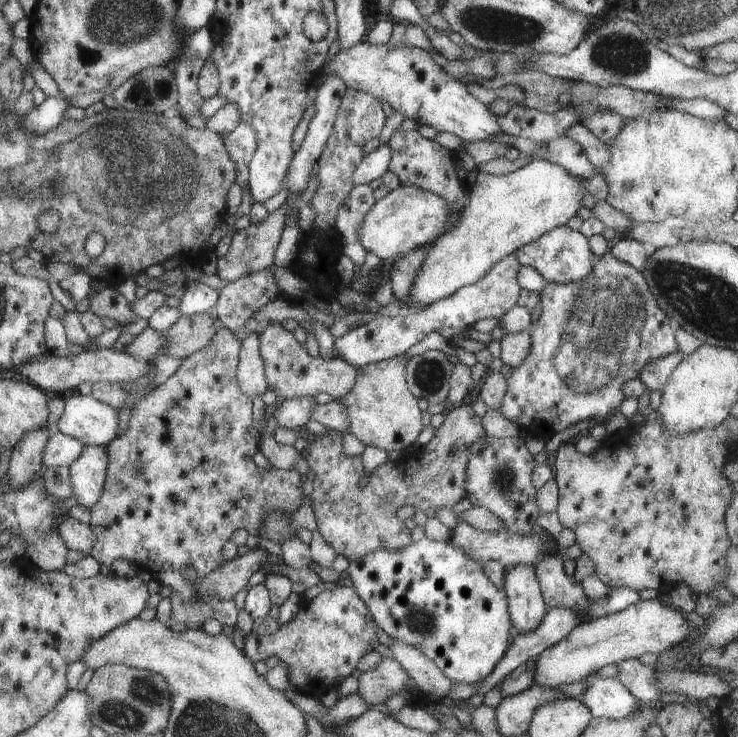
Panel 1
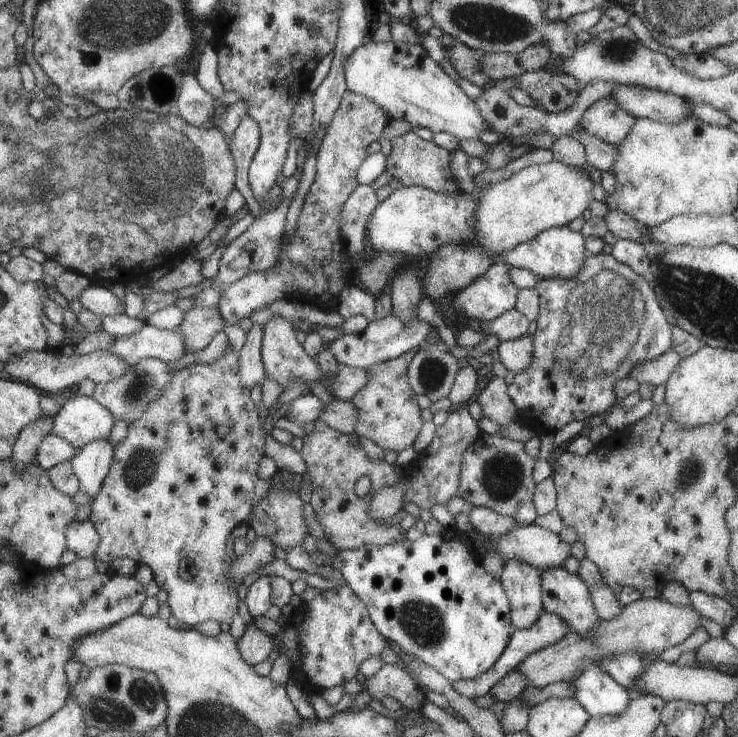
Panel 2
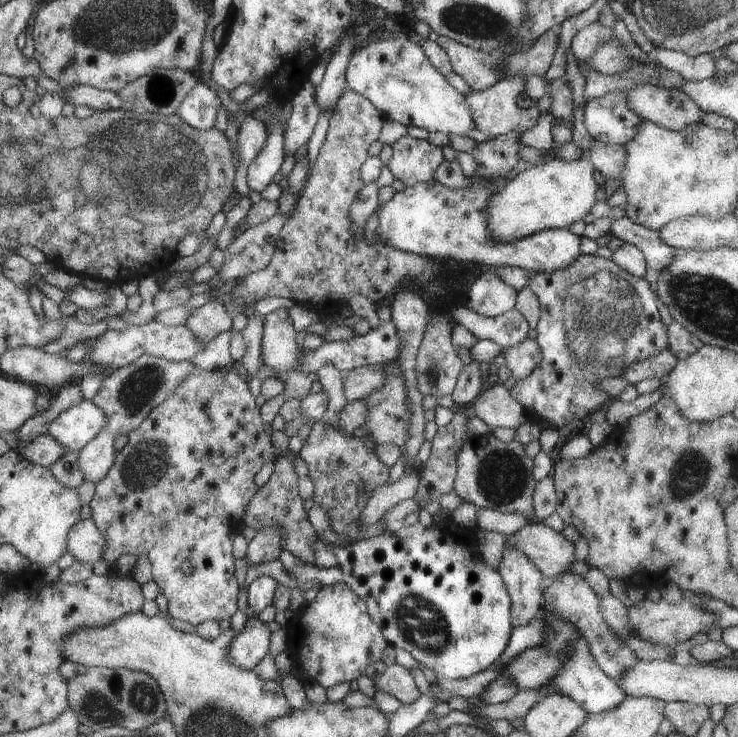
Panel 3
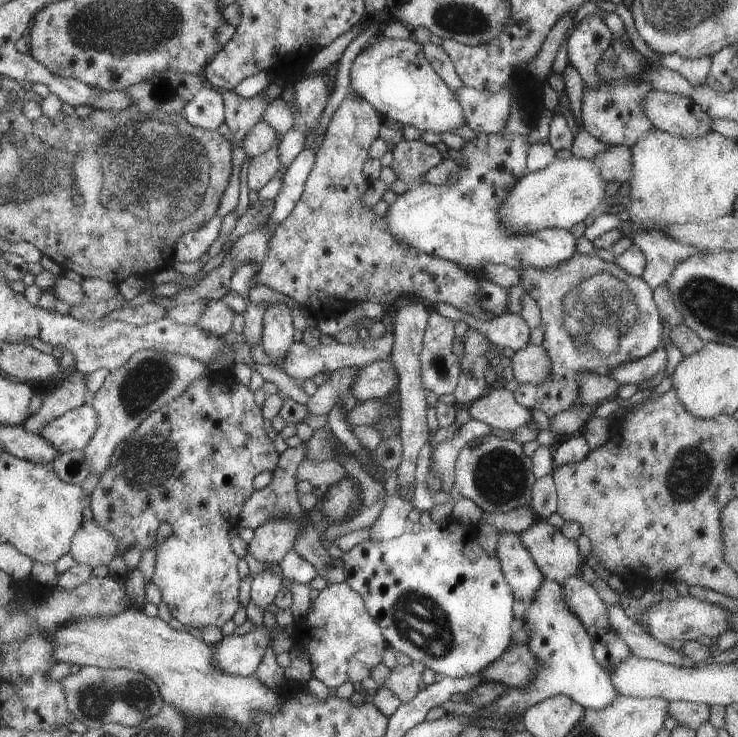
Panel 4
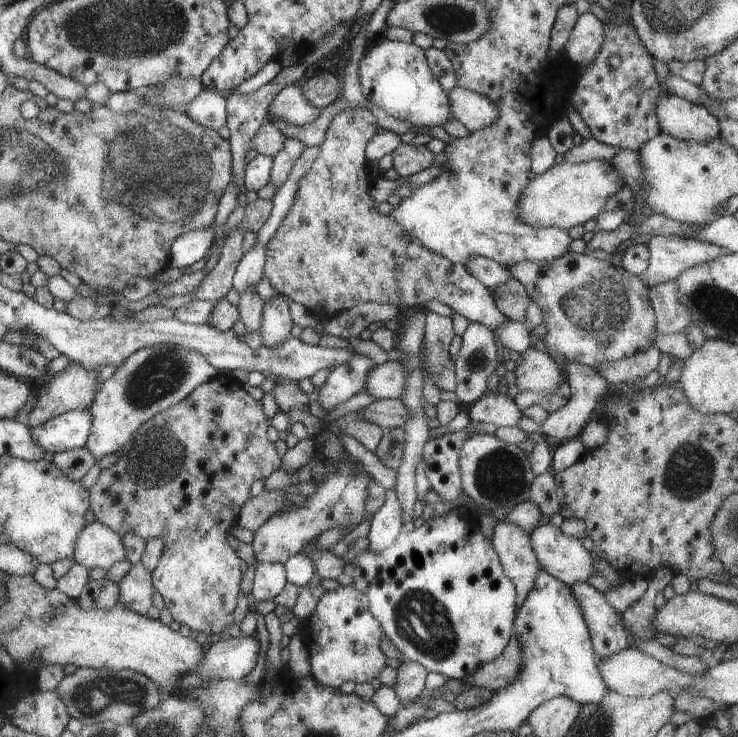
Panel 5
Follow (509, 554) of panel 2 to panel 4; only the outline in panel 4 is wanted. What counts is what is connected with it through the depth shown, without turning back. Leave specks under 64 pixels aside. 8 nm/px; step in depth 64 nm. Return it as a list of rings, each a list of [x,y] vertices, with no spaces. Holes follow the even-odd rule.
[[[535,520],[517,536],[543,578],[559,583],[567,576],[579,575],[579,565],[585,559],[579,556],[576,540],[565,538],[559,529],[549,526],[545,520]]]

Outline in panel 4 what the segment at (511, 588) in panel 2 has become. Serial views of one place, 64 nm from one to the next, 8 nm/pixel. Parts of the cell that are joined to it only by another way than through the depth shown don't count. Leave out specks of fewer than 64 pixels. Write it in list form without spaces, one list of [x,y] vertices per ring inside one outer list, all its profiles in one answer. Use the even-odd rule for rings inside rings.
[[[498,532],[496,558],[500,562],[500,570],[505,582],[512,588],[515,599],[513,612],[517,614],[517,623],[523,622],[523,614],[527,606],[533,602],[537,590],[540,589],[543,576],[528,550],[525,550],[521,539],[513,532]]]

